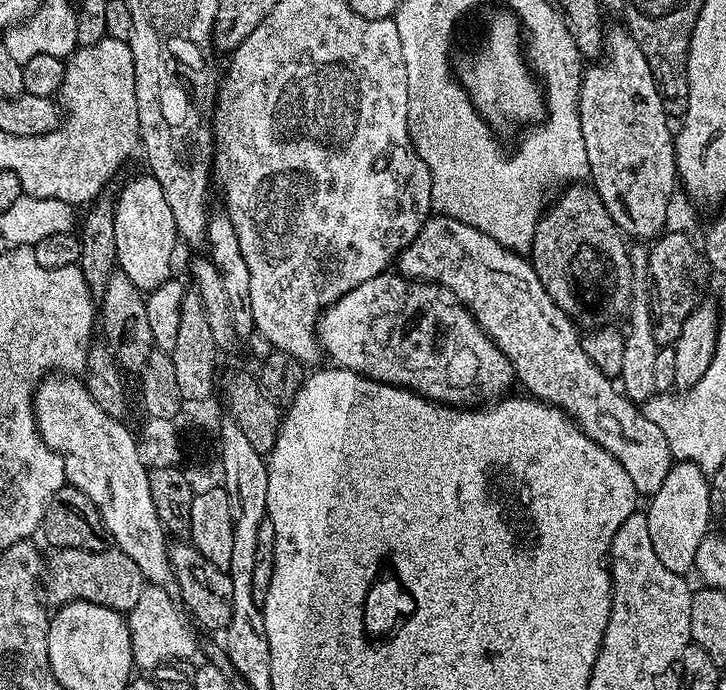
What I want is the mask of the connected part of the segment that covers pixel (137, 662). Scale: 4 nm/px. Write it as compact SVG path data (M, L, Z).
M145 583L138 598L138 606L134 606L126 614L132 662L137 669L153 670L172 661L188 662L193 659L191 656L196 652L196 636L188 629L189 621L178 607L177 597L168 591L167 587L159 584Z

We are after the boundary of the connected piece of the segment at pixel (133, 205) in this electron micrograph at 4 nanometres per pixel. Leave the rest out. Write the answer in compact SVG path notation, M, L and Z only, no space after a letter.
M150 174L136 176L120 192L120 197L114 200L116 213L114 214L114 242L116 243L116 262L119 271L134 282L140 291L147 294L153 288L162 286L173 275L172 251L178 245L176 227L174 226L174 214L170 214L170 205L166 202L166 194L162 194L162 186Z

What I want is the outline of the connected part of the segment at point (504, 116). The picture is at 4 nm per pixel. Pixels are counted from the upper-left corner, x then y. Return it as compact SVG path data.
M507 10L499 11L488 20L484 41L469 56L462 57L460 64L458 60L461 86L468 91L480 117L497 133L508 132L519 124L531 125L545 111L541 85L526 59L520 21Z

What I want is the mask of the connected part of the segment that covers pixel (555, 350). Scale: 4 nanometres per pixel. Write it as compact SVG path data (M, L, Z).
M432 214L422 230L418 230L418 238L414 238L410 246L401 250L398 272L410 280L438 284L444 291L451 292L472 313L472 317L479 322L480 329L506 354L519 383L524 383L525 393L545 404L561 408L588 437L598 442L598 446L602 446L620 463L620 468L626 470L628 483L635 486L641 497L651 498L655 495L674 463L672 451L662 430L658 430L658 426L654 426L654 422L650 422L650 418L646 418L643 411L617 387L613 377L602 374L602 370L598 370L586 350L582 350L581 333L577 325L558 307L554 298L546 294L546 286L542 286L538 274L521 253L510 251L490 238L490 234L458 218Z

